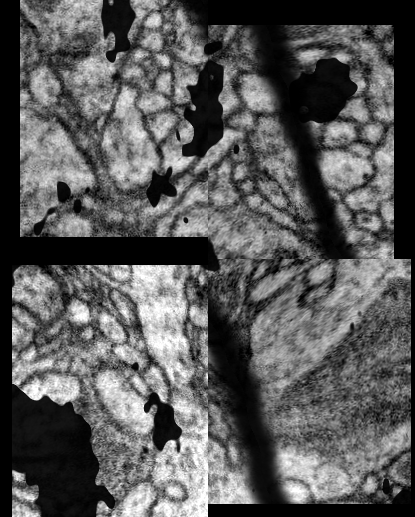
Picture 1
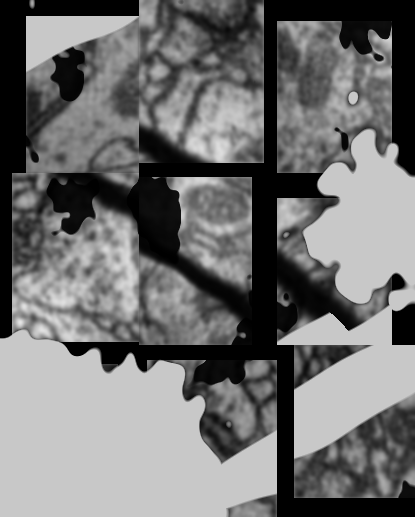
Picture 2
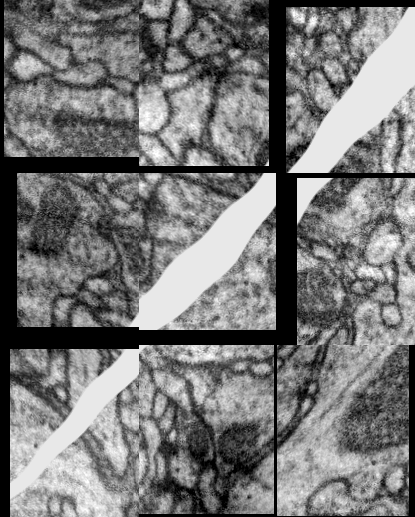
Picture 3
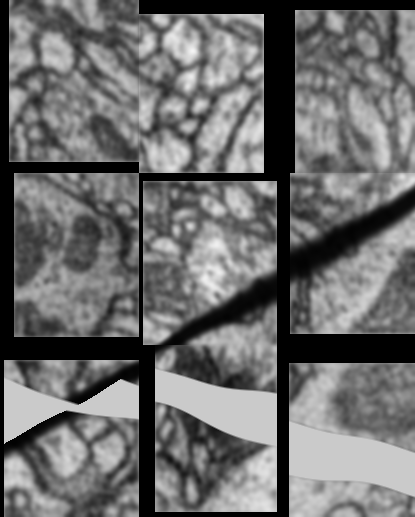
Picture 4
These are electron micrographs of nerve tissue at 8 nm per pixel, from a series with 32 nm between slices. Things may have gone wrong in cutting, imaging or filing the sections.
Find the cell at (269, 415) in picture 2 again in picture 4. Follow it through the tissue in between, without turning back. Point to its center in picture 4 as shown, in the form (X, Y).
(109, 450)

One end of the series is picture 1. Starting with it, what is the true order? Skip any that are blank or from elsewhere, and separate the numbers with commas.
1, 4, 2, 3

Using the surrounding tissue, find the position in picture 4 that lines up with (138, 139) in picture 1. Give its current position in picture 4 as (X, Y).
(64, 438)

